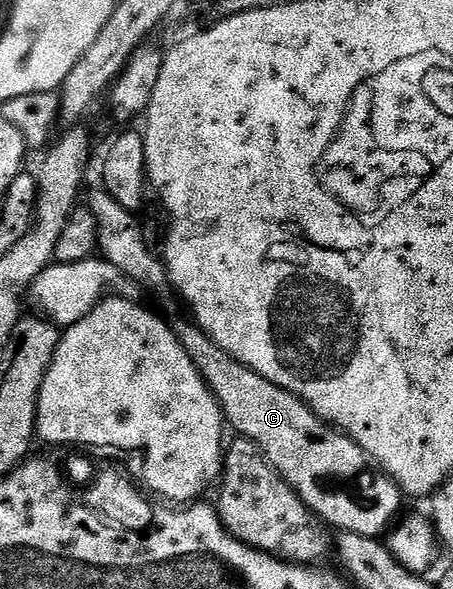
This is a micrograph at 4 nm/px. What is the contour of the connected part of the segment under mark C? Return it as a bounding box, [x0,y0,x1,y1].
[174,321,405,538]

